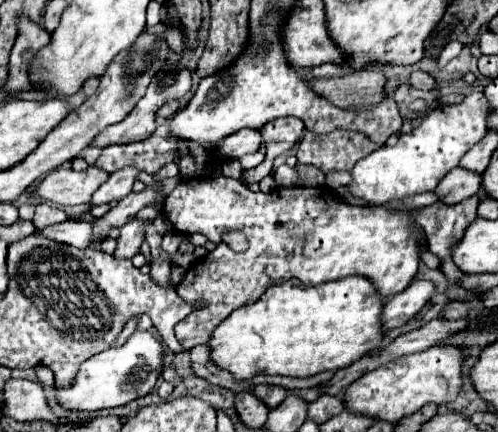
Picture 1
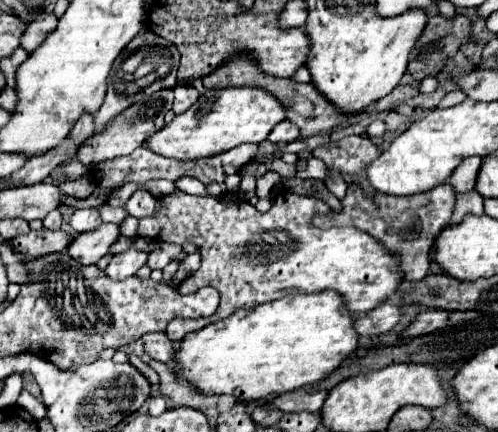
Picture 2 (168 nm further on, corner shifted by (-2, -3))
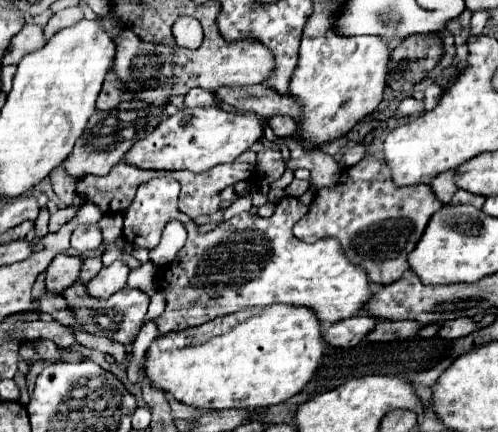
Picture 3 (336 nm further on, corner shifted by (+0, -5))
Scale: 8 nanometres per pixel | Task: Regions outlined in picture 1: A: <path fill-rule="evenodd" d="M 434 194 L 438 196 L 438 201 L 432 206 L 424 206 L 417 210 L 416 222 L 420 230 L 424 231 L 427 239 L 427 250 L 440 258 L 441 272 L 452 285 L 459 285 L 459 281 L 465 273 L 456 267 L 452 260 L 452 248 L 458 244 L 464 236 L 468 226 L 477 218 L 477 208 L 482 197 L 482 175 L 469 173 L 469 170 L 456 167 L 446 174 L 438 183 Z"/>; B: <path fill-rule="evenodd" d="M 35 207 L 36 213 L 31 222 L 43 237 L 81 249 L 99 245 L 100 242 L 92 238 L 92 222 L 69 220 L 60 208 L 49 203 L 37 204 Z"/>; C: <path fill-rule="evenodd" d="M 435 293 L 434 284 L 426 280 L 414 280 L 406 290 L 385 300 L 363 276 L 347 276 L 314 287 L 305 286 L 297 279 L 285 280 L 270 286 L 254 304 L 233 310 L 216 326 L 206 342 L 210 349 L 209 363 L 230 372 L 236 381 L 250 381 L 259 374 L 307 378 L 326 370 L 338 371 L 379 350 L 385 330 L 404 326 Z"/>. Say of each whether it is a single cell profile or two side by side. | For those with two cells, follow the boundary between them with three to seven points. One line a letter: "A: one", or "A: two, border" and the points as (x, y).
A: two, border (481, 194), (474, 193), (451, 204), (437, 202)
B: two, border (67, 219), (47, 225), (38, 231)
C: two, border (384, 300), (380, 319), (381, 326), (385, 329)

